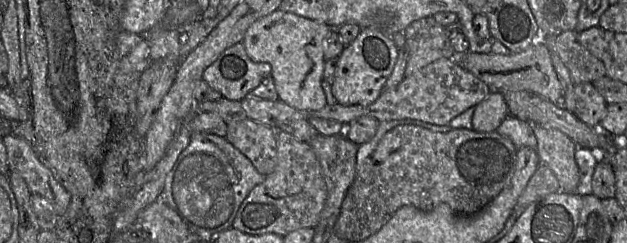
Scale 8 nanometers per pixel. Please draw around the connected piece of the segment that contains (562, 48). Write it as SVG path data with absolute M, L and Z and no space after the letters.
M559 32L554 44L555 52L569 70L574 85L592 83L605 76L603 63L577 41L577 32Z

